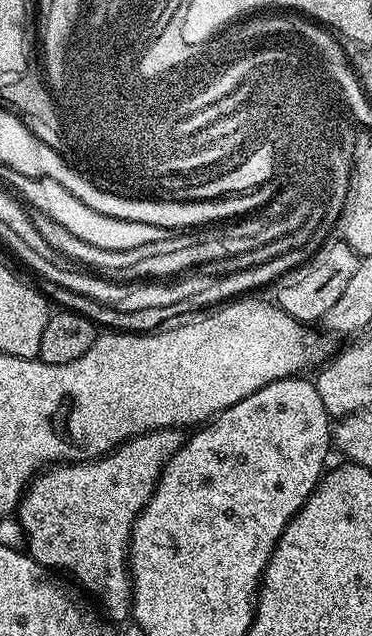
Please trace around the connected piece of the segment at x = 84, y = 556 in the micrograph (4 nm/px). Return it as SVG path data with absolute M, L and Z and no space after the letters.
M166 427L133 437L93 459L48 466L28 483L19 500L17 516L27 538L27 554L45 568L66 573L88 596L96 595L108 620L131 615L131 530L163 466L184 442L182 430Z

